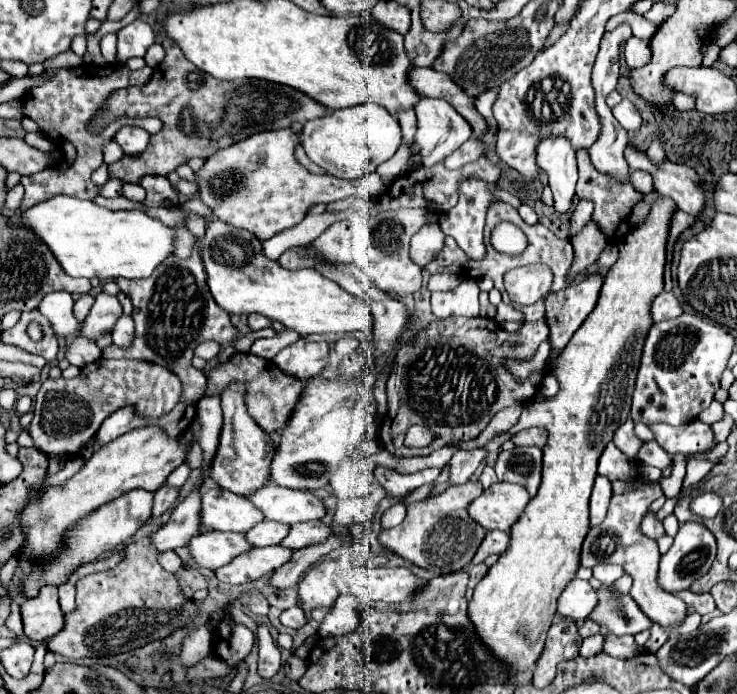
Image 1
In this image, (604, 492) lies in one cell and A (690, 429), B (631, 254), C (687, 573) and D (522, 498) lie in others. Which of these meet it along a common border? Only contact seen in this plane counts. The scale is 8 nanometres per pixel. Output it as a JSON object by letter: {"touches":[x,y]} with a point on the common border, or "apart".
{"A":"apart","B":{"touches":[589,500]},"C":"apart","D":"apart"}

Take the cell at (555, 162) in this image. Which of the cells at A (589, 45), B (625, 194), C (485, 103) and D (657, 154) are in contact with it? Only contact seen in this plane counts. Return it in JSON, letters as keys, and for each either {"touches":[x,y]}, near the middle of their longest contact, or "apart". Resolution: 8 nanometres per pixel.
{"A":{"touches":[547,139]},"B":{"touches":[578,173]},"C":"apart","D":"apart"}

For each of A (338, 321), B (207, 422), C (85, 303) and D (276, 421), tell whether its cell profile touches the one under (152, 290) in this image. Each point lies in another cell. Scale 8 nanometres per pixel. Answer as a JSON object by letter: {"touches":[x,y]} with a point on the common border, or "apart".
{"A":{"touches":[209,287]},"B":{"touches":[195,407]},"C":"apart","D":{"touches":[205,386]}}

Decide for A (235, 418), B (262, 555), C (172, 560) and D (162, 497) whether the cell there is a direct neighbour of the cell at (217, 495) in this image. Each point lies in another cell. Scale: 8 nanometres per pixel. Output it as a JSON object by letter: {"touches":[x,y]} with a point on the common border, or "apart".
{"A":{"touches":[229,491]},"B":"apart","C":"apart","D":"apart"}

